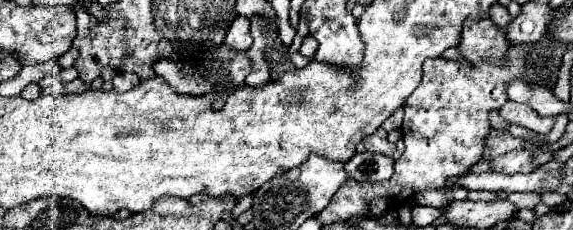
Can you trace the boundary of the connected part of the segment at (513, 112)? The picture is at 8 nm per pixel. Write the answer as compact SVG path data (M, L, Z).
M507 101L501 109L499 109L499 115L513 123L513 125L521 125L521 127L527 127L531 131L537 131L541 135L547 135L551 129L553 129L553 123L555 123L555 117L541 117L541 115L535 115L535 111L531 111L531 107L523 107L521 103L515 103L515 101Z

